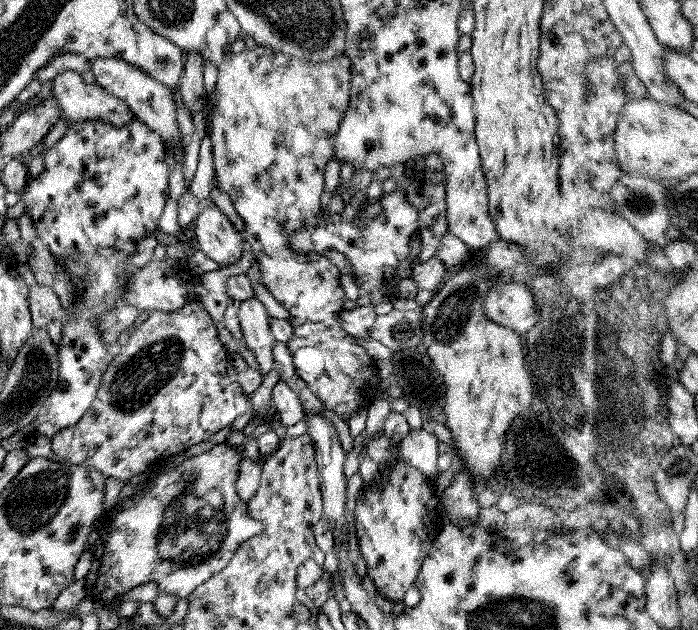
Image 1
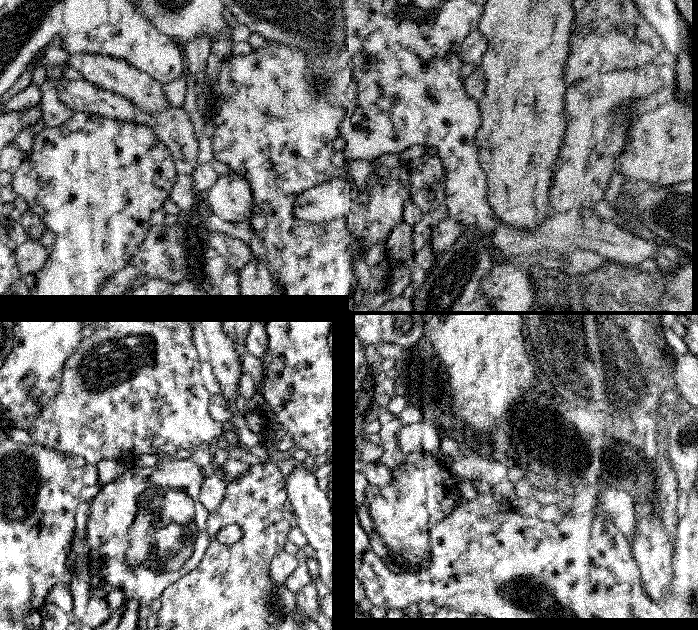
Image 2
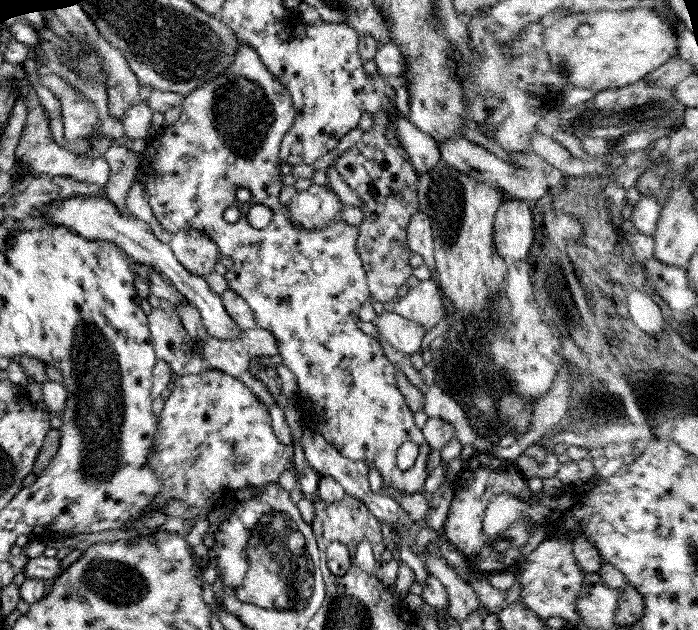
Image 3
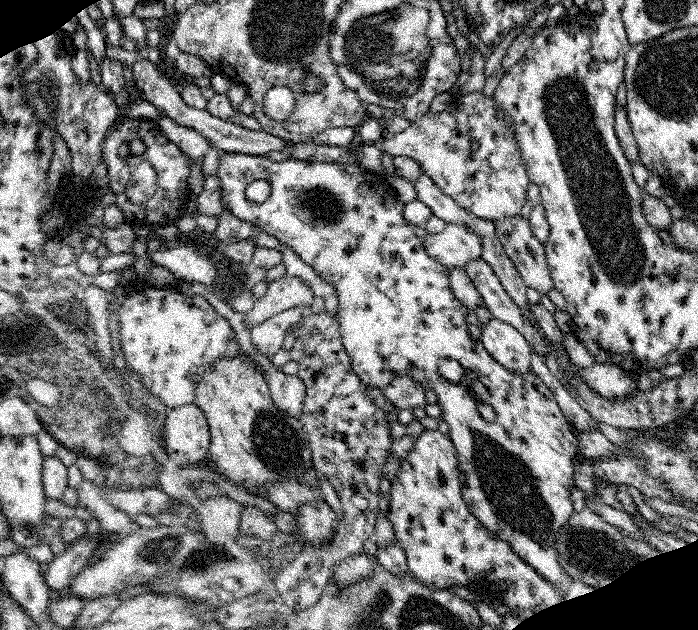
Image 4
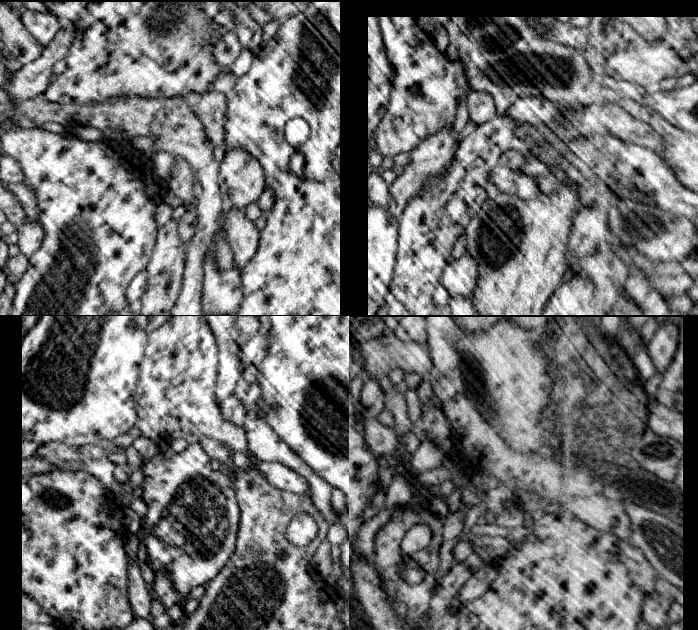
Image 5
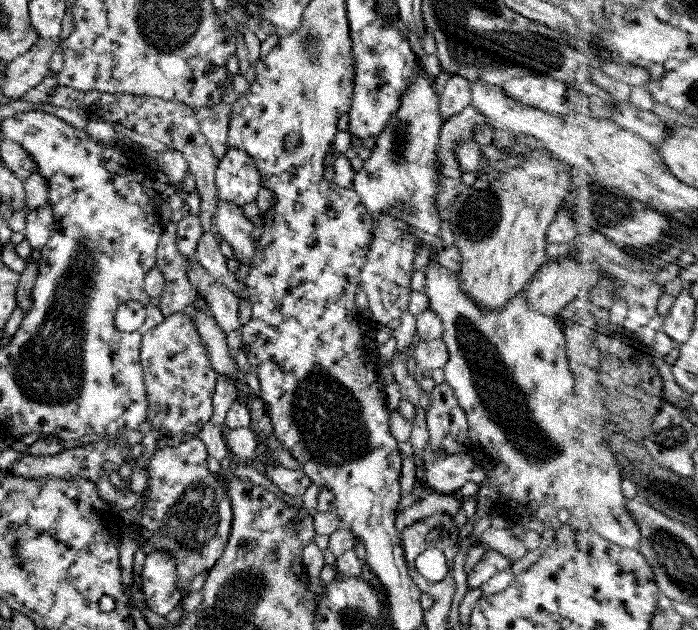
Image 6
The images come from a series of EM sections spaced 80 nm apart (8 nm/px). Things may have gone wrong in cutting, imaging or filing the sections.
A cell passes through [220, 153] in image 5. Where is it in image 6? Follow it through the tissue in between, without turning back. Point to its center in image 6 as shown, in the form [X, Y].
[212, 121]

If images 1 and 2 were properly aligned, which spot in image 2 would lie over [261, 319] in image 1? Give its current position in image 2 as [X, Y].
[243, 331]

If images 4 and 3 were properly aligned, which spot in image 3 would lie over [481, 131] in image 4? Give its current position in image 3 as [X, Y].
[207, 455]

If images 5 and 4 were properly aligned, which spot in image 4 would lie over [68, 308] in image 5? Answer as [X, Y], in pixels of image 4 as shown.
[582, 184]

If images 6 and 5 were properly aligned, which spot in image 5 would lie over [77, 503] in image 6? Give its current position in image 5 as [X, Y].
[84, 502]

